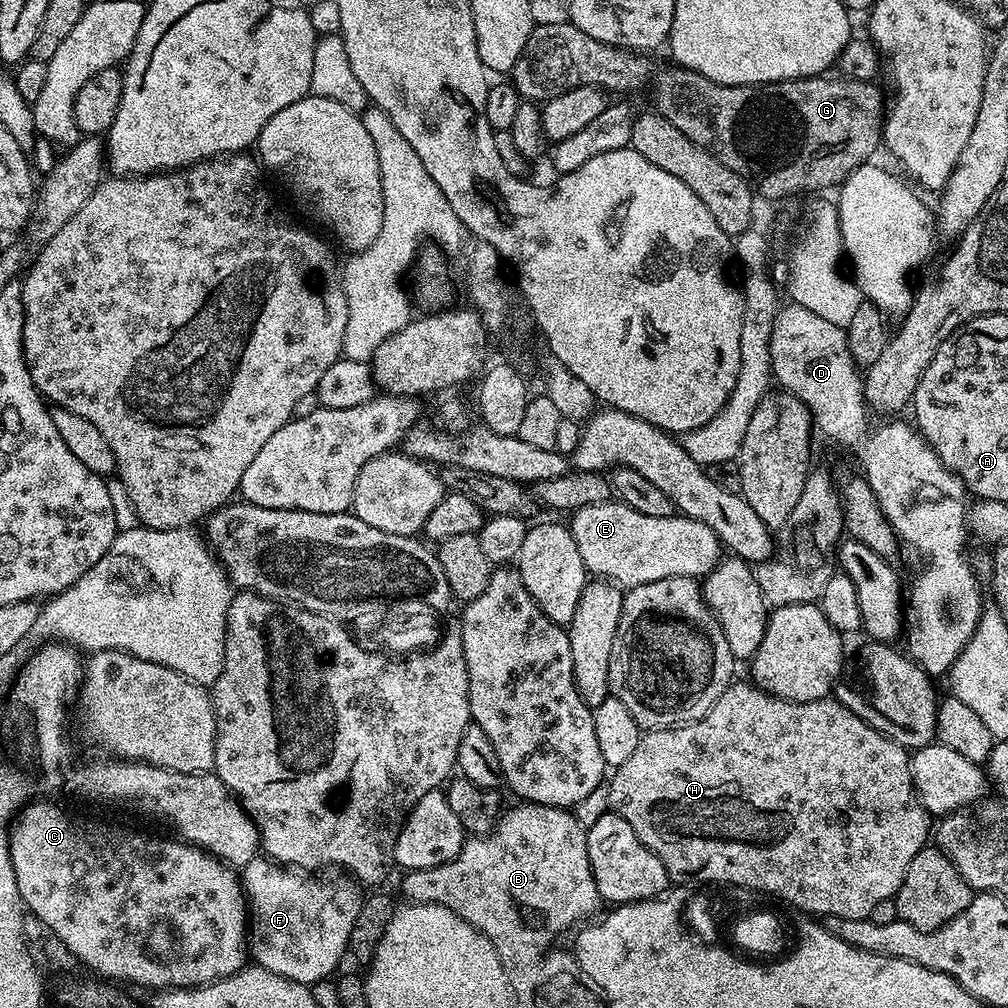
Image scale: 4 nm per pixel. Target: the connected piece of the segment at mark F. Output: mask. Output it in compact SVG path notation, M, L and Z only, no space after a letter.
M263 854L255 856L242 868L244 895L250 909L250 935L247 937L246 947L255 967L265 968L270 970L270 974L278 974L282 978L290 978L309 986L327 981L331 972L339 966L344 952L346 956L358 907L357 885L351 879L315 880L312 876L315 875L277 864Z

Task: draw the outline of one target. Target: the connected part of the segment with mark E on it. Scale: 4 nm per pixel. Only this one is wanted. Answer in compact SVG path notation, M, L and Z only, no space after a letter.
M619 502L587 504L570 516L574 542L582 554L585 569L593 577L603 578L627 590L646 582L658 582L671 576L703 578L722 559L722 543L705 523L681 514L650 518Z

